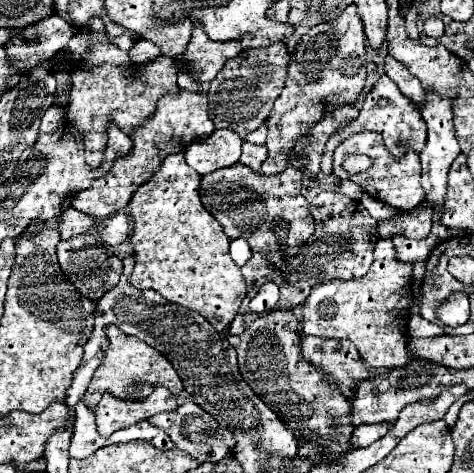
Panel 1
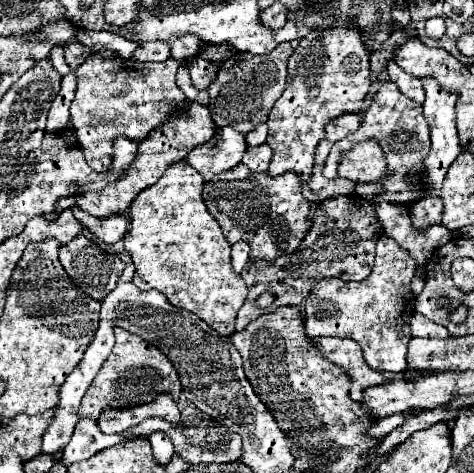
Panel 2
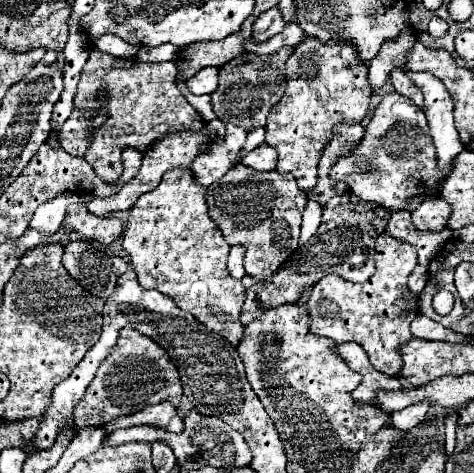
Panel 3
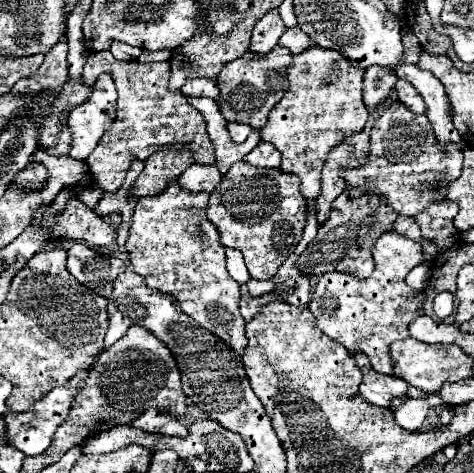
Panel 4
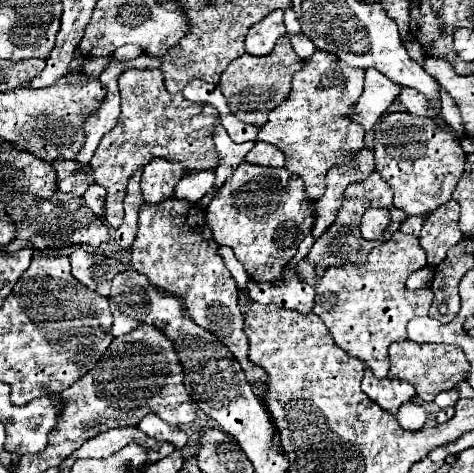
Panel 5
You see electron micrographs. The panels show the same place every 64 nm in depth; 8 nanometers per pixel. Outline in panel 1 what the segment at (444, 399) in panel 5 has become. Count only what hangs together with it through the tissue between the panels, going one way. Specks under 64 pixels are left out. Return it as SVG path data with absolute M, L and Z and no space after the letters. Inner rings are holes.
M370 424L370 426L360 426L360 428L356 428L354 430L354 436L352 436L352 440L356 442L356 446L368 446L368 444L372 444L372 442L376 442L376 440L380 440L386 432L390 430L390 424Z

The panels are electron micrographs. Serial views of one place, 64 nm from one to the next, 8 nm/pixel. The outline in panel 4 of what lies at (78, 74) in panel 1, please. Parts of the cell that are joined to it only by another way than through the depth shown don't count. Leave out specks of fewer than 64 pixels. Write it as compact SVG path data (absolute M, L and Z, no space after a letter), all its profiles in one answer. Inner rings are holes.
M92 52L84 64L82 78L88 86L92 86L100 74L112 74L116 90L118 90L118 116L108 132L100 138L96 150L86 160L88 170L96 184L104 190L114 194L122 188L126 172L132 160L148 160L160 148L190 148L194 162L198 164L214 164L214 146L206 132L204 116L188 104L182 92L170 92L170 64L168 62L154 62L154 64L140 64L136 60L118 62L112 52Z

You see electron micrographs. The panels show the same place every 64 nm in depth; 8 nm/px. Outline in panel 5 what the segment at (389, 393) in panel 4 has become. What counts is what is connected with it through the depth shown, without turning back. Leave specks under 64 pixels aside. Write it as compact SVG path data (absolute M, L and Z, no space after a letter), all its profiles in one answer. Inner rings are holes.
M366 370L364 374L362 390L368 394L370 400L374 400L378 406L382 406L390 414L396 414L404 402L410 402L416 396L416 390L412 388L412 384L396 378L376 380L370 370Z

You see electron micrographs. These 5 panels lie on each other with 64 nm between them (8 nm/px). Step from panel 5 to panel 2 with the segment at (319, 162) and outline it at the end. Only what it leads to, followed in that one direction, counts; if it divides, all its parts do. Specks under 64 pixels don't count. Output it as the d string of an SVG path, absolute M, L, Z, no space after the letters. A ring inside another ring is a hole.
M330 28L330 30L310 30L300 38L298 48L288 60L288 84L280 100L272 106L268 116L268 138L266 144L272 148L272 164L268 168L270 176L280 176L284 172L296 172L300 182L308 182L314 168L314 148L326 136L324 128L330 120L342 114L358 114L362 102L370 90L370 54L364 48L362 36L354 28Z

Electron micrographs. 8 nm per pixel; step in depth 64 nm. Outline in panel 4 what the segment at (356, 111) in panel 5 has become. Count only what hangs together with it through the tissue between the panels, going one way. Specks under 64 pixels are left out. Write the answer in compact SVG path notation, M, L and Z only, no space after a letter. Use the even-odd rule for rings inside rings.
M370 66L364 74L364 106L374 112L380 104L388 100L396 86L396 76L388 68Z

